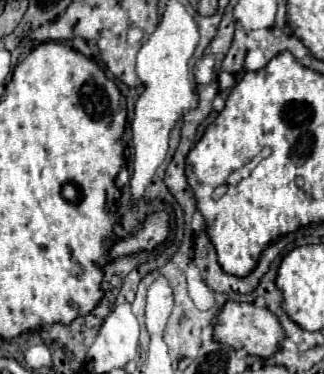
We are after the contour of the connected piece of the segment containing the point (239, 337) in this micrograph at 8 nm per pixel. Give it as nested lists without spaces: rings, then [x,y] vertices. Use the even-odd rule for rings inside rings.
[[[226,302],[218,314],[218,324],[214,326],[214,338],[218,338],[218,342],[222,344],[244,348],[250,356],[270,358],[282,350],[282,340],[286,338],[286,334],[278,316],[272,314],[268,308],[256,308],[254,304],[244,302]]]

